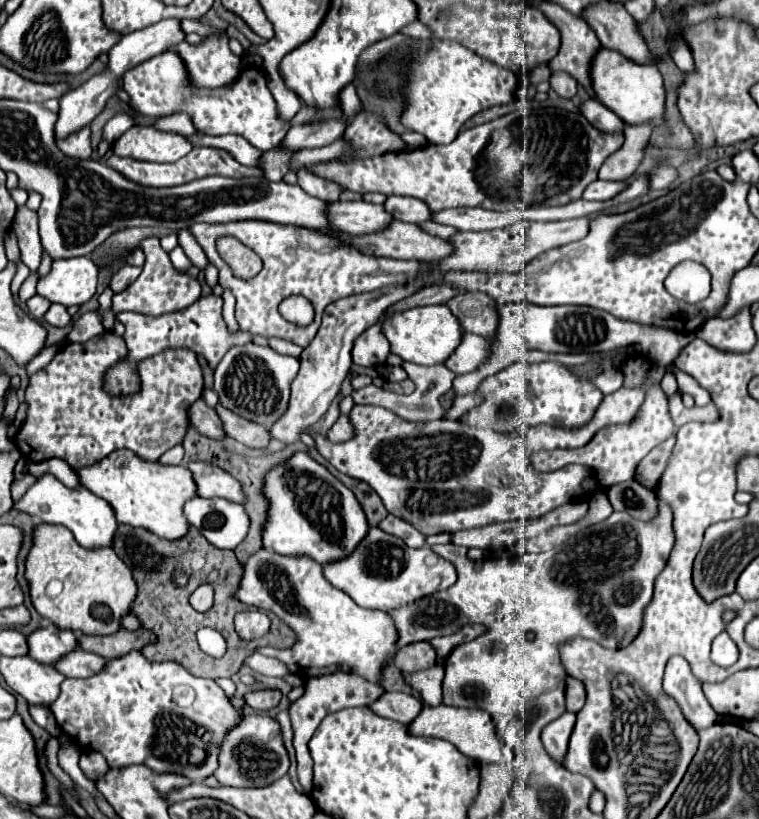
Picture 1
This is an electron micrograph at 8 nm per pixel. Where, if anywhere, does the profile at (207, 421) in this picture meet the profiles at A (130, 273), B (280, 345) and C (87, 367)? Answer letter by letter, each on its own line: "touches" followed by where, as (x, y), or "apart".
A: apart
B: apart
C: touches (188, 409)

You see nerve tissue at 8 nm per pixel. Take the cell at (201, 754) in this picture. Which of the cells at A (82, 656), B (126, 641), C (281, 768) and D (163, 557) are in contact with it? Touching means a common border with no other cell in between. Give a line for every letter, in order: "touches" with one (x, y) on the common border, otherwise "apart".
A: touches (89, 676)
B: touches (125, 654)
C: touches (223, 744)
D: touches (178, 664)

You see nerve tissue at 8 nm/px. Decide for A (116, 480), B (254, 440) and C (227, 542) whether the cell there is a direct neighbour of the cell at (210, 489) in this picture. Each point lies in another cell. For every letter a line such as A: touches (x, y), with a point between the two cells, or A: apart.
A: touches (193, 477)
B: apart
C: touches (221, 498)

